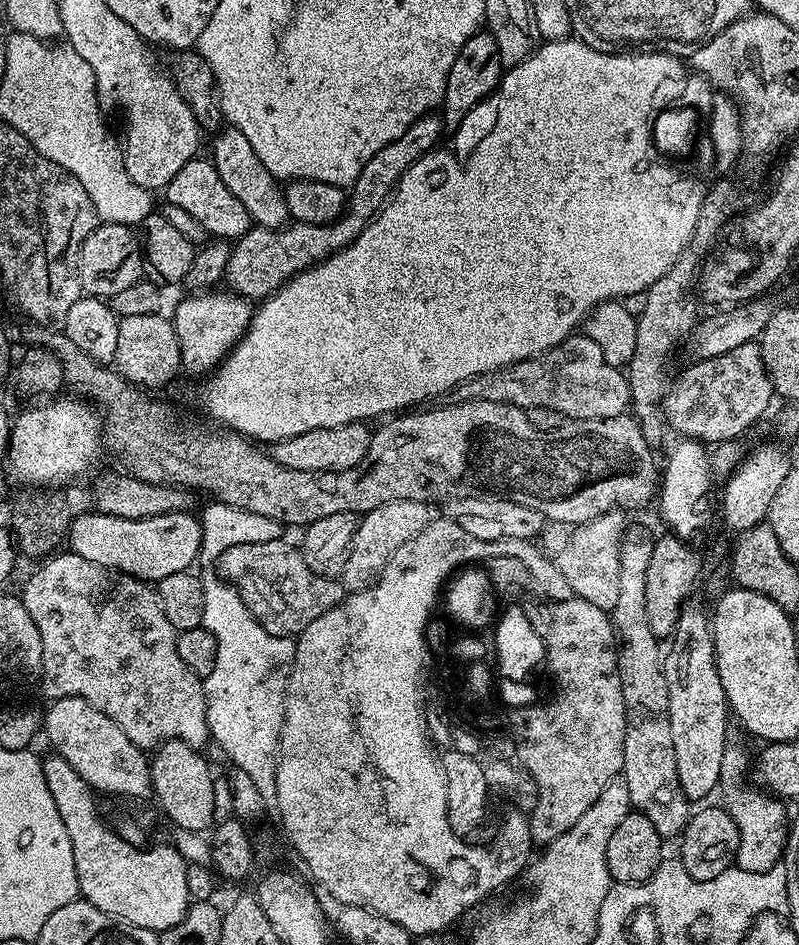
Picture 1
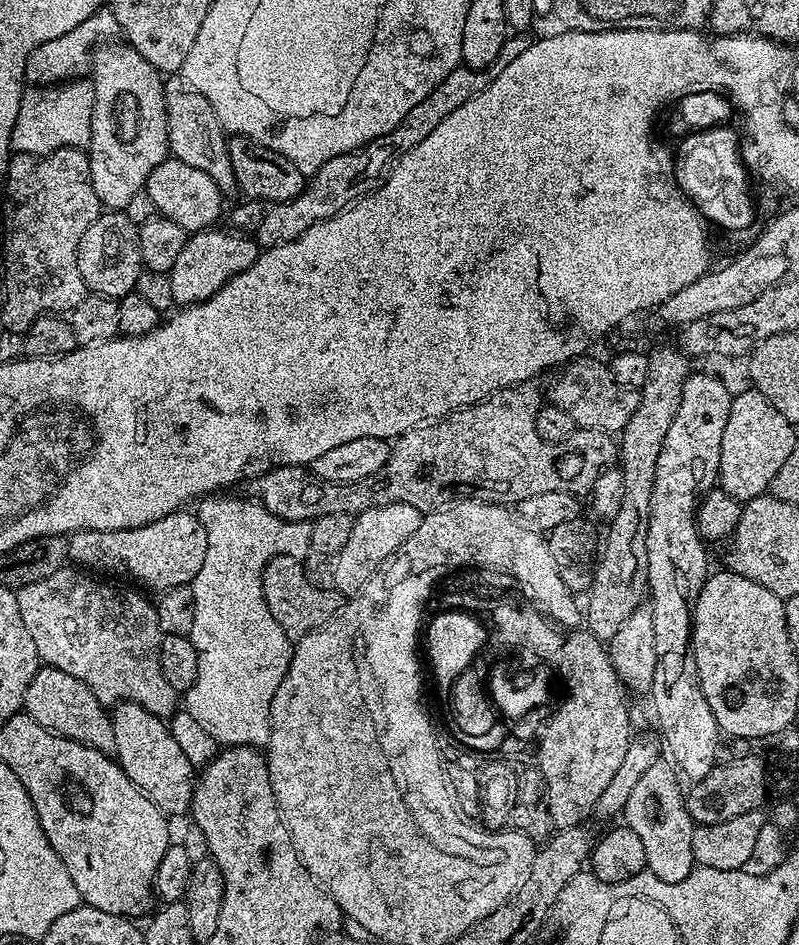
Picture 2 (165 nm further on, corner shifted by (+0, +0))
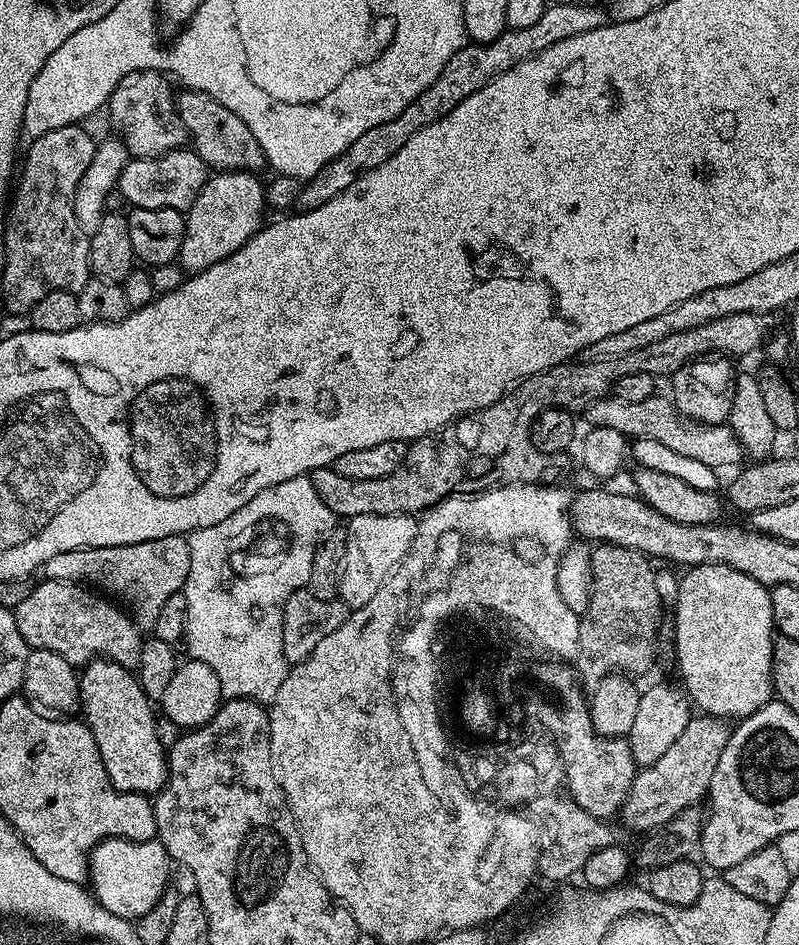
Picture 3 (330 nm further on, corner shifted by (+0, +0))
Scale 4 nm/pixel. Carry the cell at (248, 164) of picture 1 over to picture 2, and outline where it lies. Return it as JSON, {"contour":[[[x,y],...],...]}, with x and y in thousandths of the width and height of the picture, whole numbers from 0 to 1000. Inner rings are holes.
{"contour":[[[215,78],[205,85],[205,103],[208,104],[208,121],[210,122],[210,160],[217,166],[233,176],[244,176],[254,180],[273,193],[277,203],[282,205],[297,202],[293,188],[293,176],[288,176],[287,145],[283,143],[273,121],[268,121],[268,112],[253,104],[243,94],[237,93],[229,79]]]}

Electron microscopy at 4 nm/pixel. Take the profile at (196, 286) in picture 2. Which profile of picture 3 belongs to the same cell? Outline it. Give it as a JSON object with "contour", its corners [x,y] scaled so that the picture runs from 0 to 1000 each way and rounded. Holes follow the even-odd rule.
{"contour":[[[270,182],[262,185],[243,218],[235,221],[230,230],[230,251],[223,278],[232,289],[244,290],[288,273],[288,269],[293,269],[299,262],[305,262],[308,256],[325,244],[328,240],[325,228],[333,224],[332,196],[328,190],[325,195],[325,188],[324,185],[313,182]]]}

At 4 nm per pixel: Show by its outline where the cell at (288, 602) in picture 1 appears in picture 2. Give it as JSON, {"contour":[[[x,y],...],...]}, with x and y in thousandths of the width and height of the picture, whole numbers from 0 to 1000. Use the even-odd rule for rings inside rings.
{"contour":[[[344,588],[330,601],[328,620],[338,650],[343,650],[348,662],[353,662],[362,675],[382,673],[388,667],[407,660],[428,642],[426,628],[417,621],[399,622],[389,618],[380,606],[379,596],[369,588]]]}

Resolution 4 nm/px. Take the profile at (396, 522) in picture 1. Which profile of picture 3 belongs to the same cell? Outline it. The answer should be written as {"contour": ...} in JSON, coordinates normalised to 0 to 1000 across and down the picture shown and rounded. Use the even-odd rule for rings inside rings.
{"contour":[[[453,544],[433,554],[433,586],[423,606],[423,633],[438,646],[458,641],[473,622],[511,588],[521,565],[522,547],[516,544]]]}

